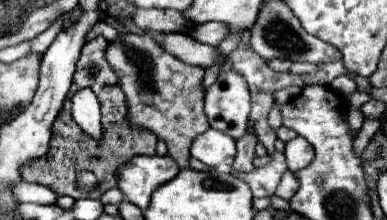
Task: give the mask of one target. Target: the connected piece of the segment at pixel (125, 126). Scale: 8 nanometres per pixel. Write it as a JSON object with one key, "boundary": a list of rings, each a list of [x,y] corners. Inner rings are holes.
{"boundary":[[[99,35],[99,37],[91,39],[83,47],[77,71],[73,75],[69,95],[65,99],[65,105],[63,105],[59,117],[53,123],[53,137],[49,141],[49,151],[47,151],[45,157],[35,157],[29,163],[21,165],[21,177],[25,181],[47,185],[57,195],[71,195],[73,199],[81,199],[81,197],[99,199],[107,189],[117,187],[117,167],[119,165],[127,163],[135,155],[155,155],[157,137],[153,133],[149,133],[147,129],[139,129],[137,125],[129,123],[129,119],[127,119],[127,113],[129,113],[127,97],[125,97],[125,93],[123,93],[123,89],[119,85],[117,73],[111,69],[111,65],[105,59],[107,45],[109,45],[109,41],[103,35]],[[91,65],[99,67],[95,77],[99,77],[103,73],[103,79],[95,79],[93,75],[89,75]],[[83,87],[89,87],[97,95],[97,99],[101,103],[101,129],[103,129],[103,135],[101,135],[99,143],[97,143],[97,139],[87,135],[83,129],[79,129],[79,125],[71,117],[71,97],[73,97],[73,93],[77,89],[83,89]],[[79,171],[93,171],[97,175],[97,179],[99,179],[99,185],[93,191],[79,189],[77,183],[75,183],[75,175]]]}

